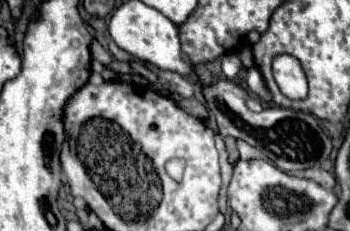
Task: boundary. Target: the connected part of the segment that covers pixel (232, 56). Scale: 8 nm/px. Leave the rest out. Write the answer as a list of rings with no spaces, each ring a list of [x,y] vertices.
[[[229,53],[229,55],[223,57],[223,75],[225,75],[229,81],[235,79],[241,69],[243,69],[243,65],[241,65],[241,59],[239,59],[237,53]]]

